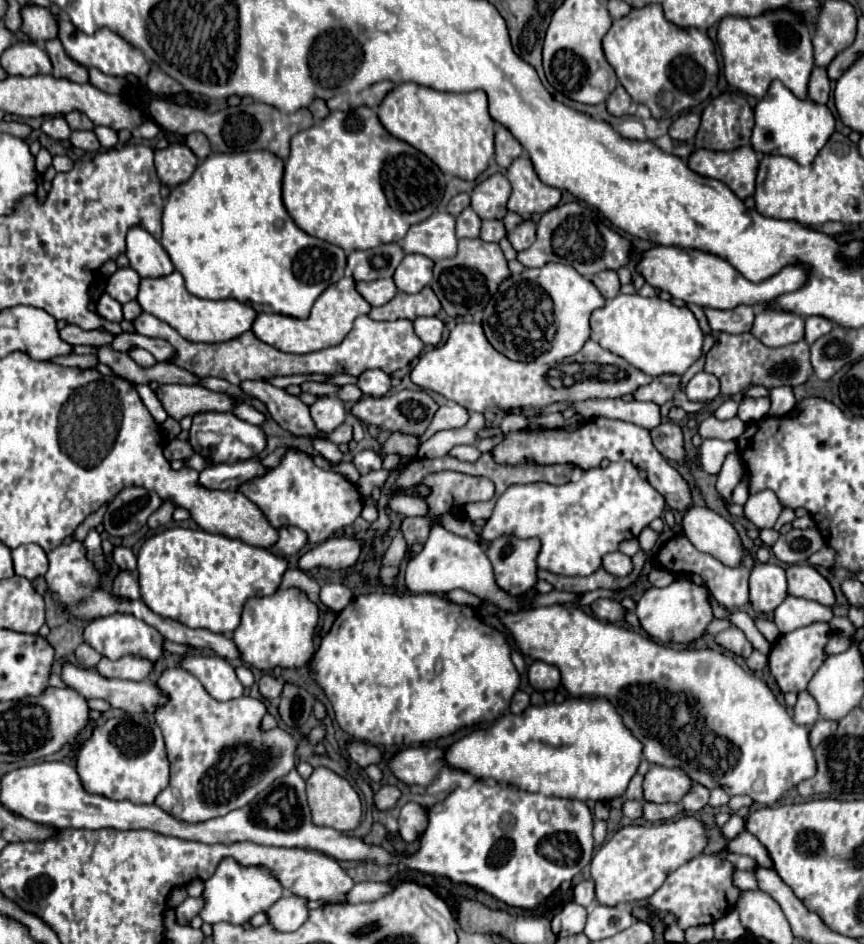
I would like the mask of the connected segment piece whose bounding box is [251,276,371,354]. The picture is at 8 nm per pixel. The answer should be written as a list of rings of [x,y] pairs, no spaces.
[[[343,276],[337,284],[331,284],[313,304],[313,310],[309,318],[299,320],[283,314],[259,314],[253,332],[259,340],[263,340],[269,346],[275,346],[281,352],[293,352],[293,354],[309,354],[317,352],[329,346],[337,346],[353,328],[353,322],[357,316],[369,314],[371,306],[369,302],[355,290],[355,280],[351,276]]]

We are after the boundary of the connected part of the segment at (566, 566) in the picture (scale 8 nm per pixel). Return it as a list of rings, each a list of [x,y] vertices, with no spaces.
[[[611,462],[607,468],[599,466],[585,471],[576,467],[570,481],[573,482],[567,482],[563,486],[535,482],[535,484],[507,488],[507,492],[499,496],[493,516],[483,526],[479,534],[481,540],[491,542],[503,534],[515,534],[519,538],[539,538],[541,540],[541,552],[537,558],[539,568],[563,576],[589,576],[597,568],[601,568],[601,558],[607,552],[615,552],[623,540],[637,538],[639,532],[647,528],[655,518],[659,518],[665,508],[663,496],[649,484],[643,472],[639,472],[639,468],[631,462]]]

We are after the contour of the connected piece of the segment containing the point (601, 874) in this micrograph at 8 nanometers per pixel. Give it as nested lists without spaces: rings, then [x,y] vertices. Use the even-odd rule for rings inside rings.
[[[679,816],[677,820],[653,826],[625,826],[617,830],[591,860],[591,878],[595,882],[597,902],[617,906],[621,902],[651,898],[673,870],[703,852],[709,842],[705,830],[705,824],[695,816]]]

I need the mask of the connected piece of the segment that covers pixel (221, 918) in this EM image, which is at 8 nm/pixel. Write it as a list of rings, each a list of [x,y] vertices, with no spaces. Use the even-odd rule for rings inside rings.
[[[223,858],[219,866],[215,868],[213,876],[205,880],[203,888],[203,908],[199,912],[201,920],[207,924],[215,922],[229,922],[229,924],[245,924],[251,916],[265,912],[275,900],[279,900],[285,894],[285,888],[271,876],[269,868],[263,866],[241,866],[233,858]]]

